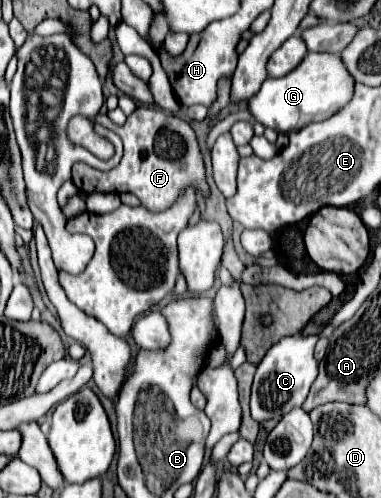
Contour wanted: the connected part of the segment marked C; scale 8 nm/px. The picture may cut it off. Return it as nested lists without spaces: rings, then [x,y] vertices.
[[[287,336],[273,344],[263,360],[257,366],[253,390],[251,390],[251,416],[257,422],[281,418],[291,408],[301,406],[307,398],[307,392],[317,378],[317,360],[313,358],[313,346],[317,336]]]

